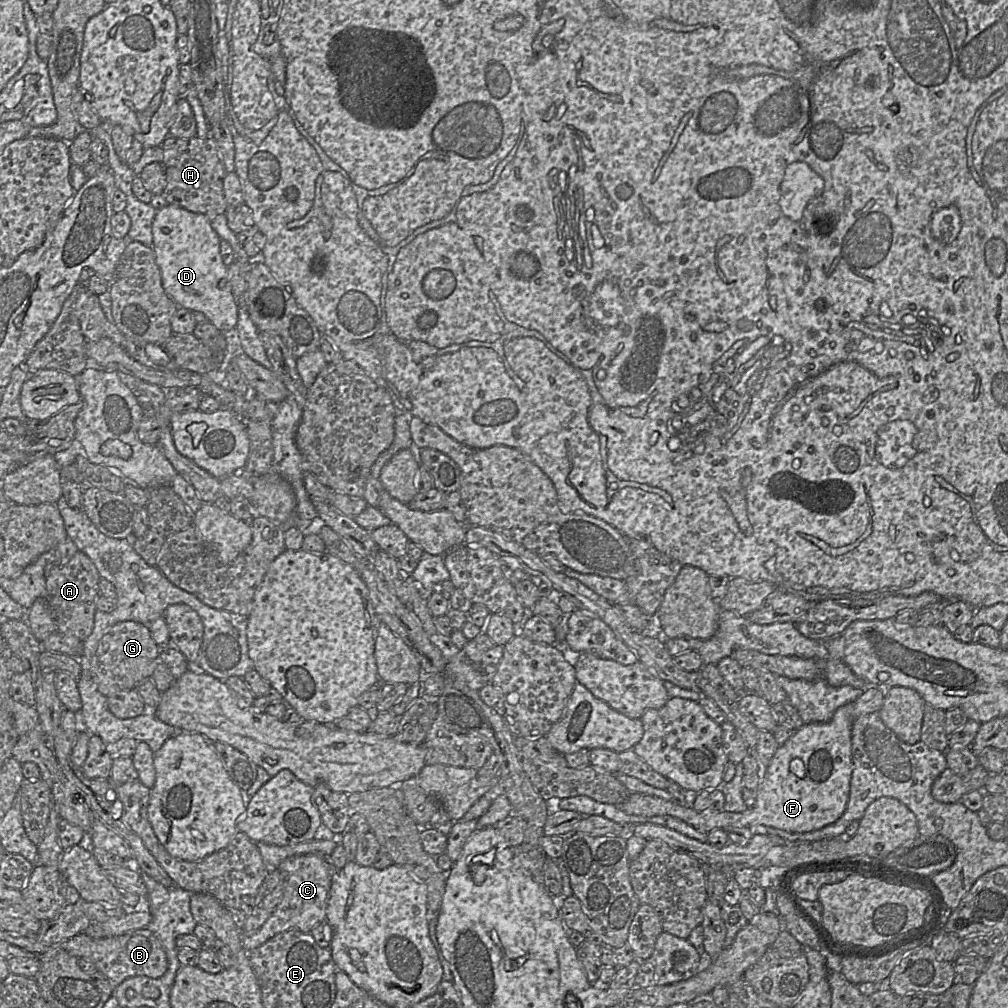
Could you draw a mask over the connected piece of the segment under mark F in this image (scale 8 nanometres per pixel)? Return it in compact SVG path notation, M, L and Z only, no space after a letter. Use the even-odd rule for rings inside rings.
M866 686L853 702L840 706L827 722L803 724L775 751L763 778L759 779L755 803L743 812L696 811L674 800L631 793L629 798L616 806L629 815L669 815L683 820L694 829L708 833L712 829L732 827L770 826L791 833L820 830L837 821L844 813L850 794L852 764L852 725L862 715L878 713L883 706L885 691Z

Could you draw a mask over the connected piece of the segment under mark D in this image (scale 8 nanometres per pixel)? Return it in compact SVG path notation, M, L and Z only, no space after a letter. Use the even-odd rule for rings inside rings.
M175 205L157 211L152 222L153 251L161 272L165 293L178 307L203 313L208 321L220 331L232 330L238 321L239 306L227 282L227 266L220 254L221 239L211 226L211 220L201 213L194 213Z

